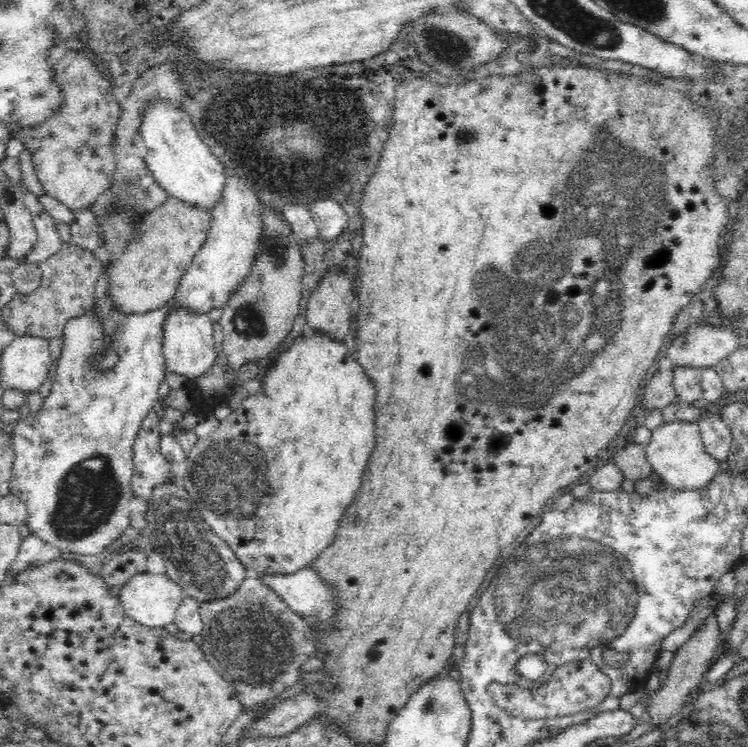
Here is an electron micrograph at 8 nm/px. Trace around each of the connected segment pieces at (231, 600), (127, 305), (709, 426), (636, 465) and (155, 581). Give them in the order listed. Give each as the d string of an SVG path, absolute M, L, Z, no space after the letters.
M244 578L224 598L199 602L199 614L203 620L201 649L218 673L234 685L244 709L295 685L300 666L315 655L311 630L301 616L256 578Z
M174 195L167 196L143 218L138 240L106 269L109 278L108 293L116 301L125 317L162 308L178 292L180 280L190 270L194 256L206 244L212 226L212 211L196 207Z
M702 409L701 415L695 422L701 432L701 439L705 449L713 455L719 463L726 465L731 447L732 435L729 426L720 418L718 413Z
M630 442L615 450L617 453L613 461L628 480L635 482L646 479L652 473L651 465L646 459L645 445Z
M137 572L124 584L119 595L123 608L130 618L149 627L165 627L175 620L176 612L181 606L184 594L182 585L168 577L167 573Z

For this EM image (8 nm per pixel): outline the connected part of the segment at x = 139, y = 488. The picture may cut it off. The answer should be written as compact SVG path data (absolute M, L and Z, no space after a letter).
M160 408L149 410L142 419L131 446L132 461L134 461L131 485L134 494L141 496L145 501L150 498L152 487L162 481L174 479L169 471L168 461L160 452L159 415Z

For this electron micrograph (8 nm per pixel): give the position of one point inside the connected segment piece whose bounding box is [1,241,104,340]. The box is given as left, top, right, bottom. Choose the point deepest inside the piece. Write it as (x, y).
(67, 279)

